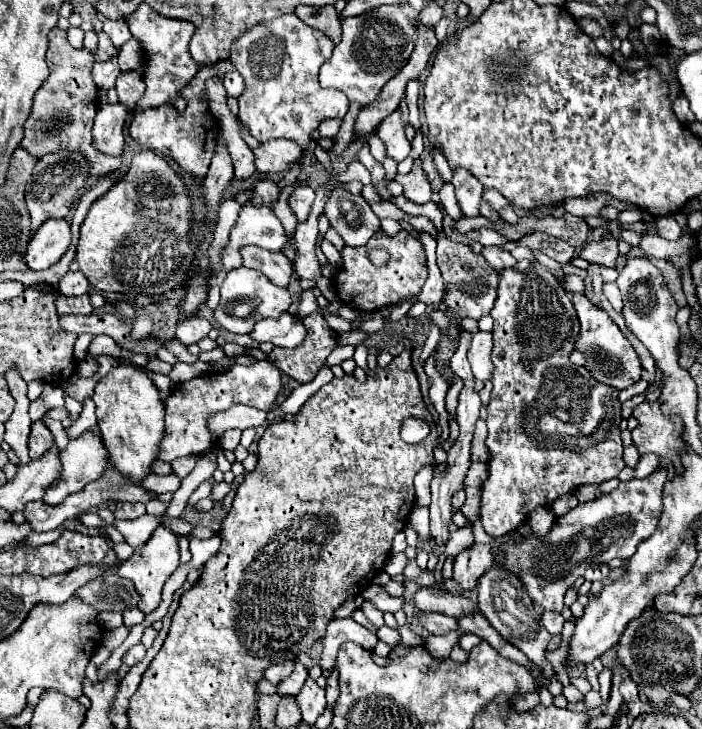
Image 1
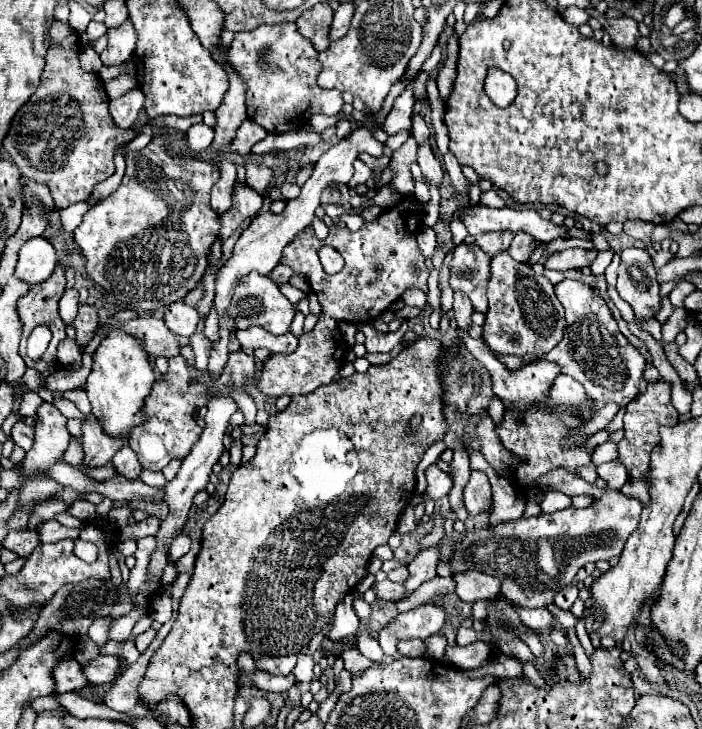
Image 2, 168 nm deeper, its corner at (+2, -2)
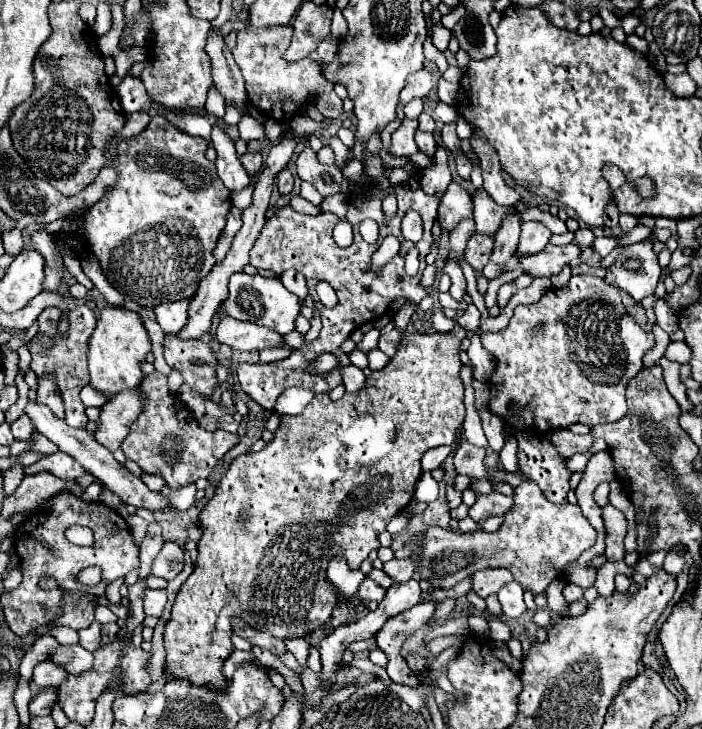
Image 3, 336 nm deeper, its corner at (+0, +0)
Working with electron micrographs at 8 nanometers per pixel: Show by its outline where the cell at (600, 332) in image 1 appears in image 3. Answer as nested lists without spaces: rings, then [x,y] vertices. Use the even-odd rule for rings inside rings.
[[[572,275],[568,287],[548,289],[542,299],[530,307],[518,305],[510,325],[498,333],[480,335],[482,347],[496,359],[496,369],[490,377],[490,413],[510,421],[518,411],[530,409],[534,413],[532,431],[546,433],[552,429],[566,429],[574,423],[596,425],[614,421],[626,415],[626,385],[638,369],[642,357],[654,345],[652,331],[644,331],[624,309],[620,291],[596,275]]]

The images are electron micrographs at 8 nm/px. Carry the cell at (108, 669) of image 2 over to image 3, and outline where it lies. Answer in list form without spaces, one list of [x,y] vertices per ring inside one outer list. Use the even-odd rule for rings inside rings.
[[[58,645],[58,649],[54,649],[48,659],[52,663],[56,663],[58,667],[66,669],[70,675],[78,675],[86,669],[90,669],[90,661],[92,661],[92,653],[86,651],[82,645]]]

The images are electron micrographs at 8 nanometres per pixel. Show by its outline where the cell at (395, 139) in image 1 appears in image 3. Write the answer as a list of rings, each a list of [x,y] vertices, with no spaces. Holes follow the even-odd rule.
[[[424,67],[406,79],[406,87],[400,93],[400,101],[406,105],[414,97],[426,97],[432,91],[432,73]]]

